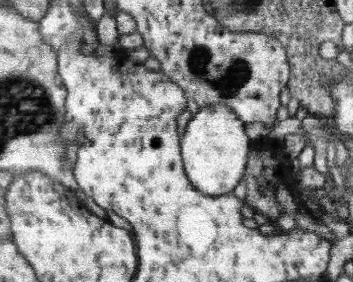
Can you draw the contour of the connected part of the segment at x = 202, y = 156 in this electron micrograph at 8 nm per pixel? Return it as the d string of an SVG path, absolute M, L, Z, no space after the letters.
M226 104L204 106L193 115L181 136L181 148L186 173L198 191L214 197L230 194L245 173L249 137L242 122Z

